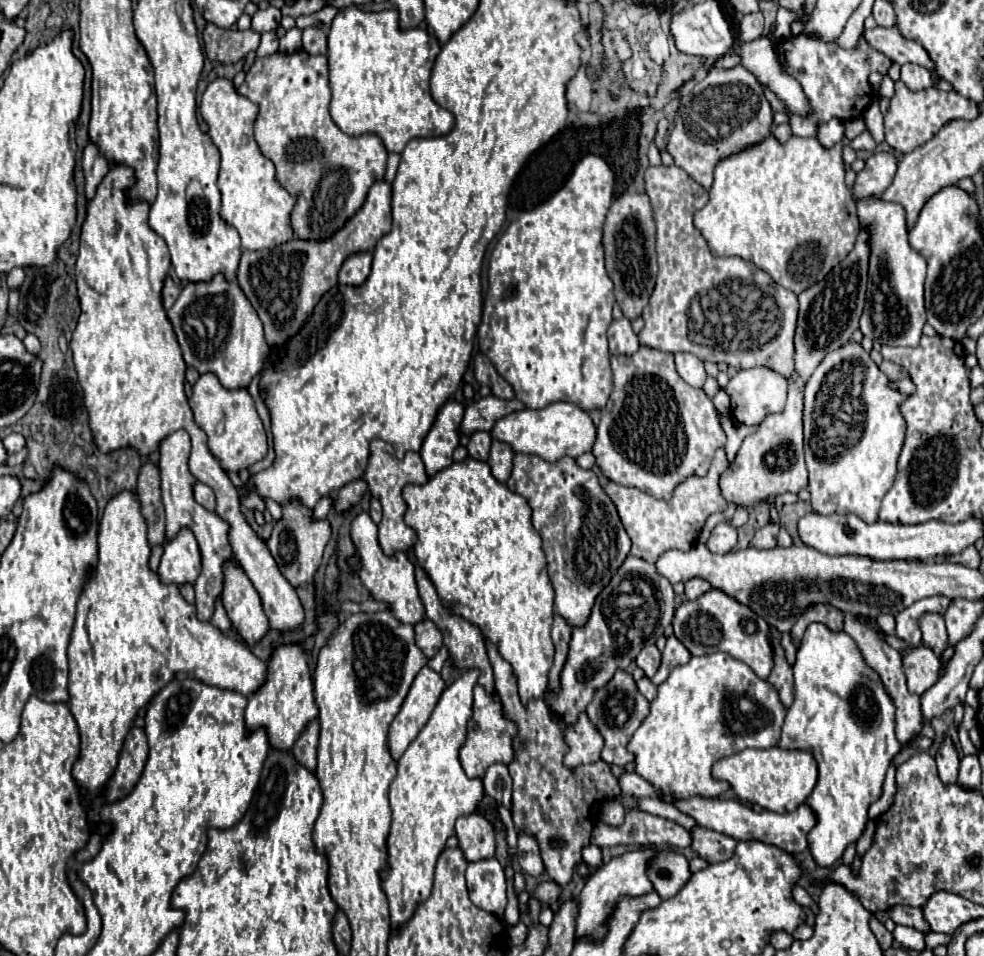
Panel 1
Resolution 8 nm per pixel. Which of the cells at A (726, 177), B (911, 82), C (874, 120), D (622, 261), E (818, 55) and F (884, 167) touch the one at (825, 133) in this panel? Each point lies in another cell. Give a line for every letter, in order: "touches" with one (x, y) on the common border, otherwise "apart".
A: touches (828, 147)
B: apart
C: apart
D: apart
E: touches (827, 121)
F: apart

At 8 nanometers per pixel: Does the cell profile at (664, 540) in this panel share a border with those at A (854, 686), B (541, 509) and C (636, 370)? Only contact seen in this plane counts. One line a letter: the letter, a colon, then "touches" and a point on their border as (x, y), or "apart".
A: apart
B: touches (618, 516)
C: touches (675, 488)

